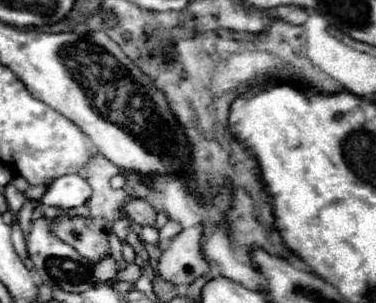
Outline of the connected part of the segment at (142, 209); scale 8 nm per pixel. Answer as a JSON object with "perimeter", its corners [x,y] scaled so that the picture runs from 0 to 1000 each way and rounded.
{"perimeter":[[[340,657],[335,663],[335,710],[367,736],[367,743],[399,743],[399,749],[415,749],[415,690],[378,663],[378,657]]]}

